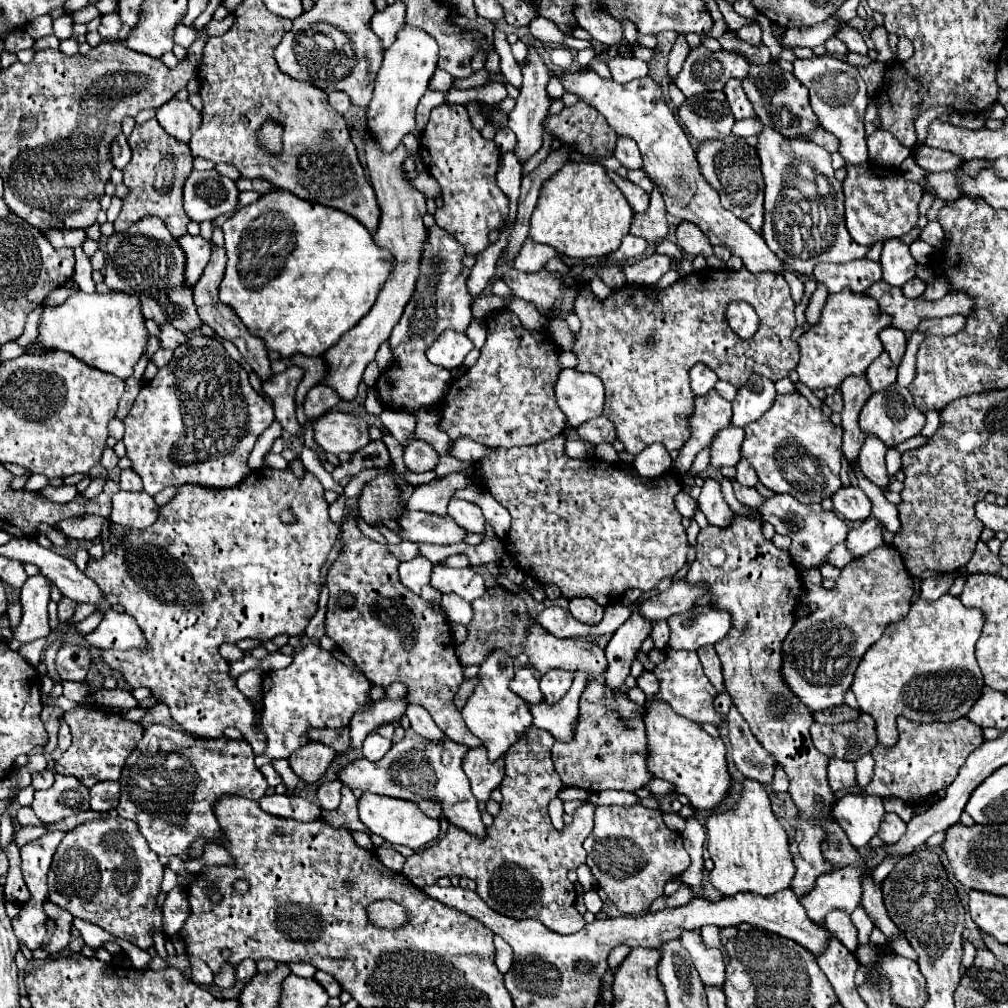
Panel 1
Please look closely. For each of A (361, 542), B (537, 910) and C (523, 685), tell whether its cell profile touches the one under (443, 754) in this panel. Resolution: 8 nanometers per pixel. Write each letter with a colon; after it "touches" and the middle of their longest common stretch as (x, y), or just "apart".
A: touches (456, 741)
B: touches (468, 831)
C: apart

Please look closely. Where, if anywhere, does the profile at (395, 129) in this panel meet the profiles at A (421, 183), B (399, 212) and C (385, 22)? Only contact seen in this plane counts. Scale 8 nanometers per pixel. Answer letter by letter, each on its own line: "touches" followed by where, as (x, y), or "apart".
A: apart
B: touches (378, 143)
C: touches (395, 38)

